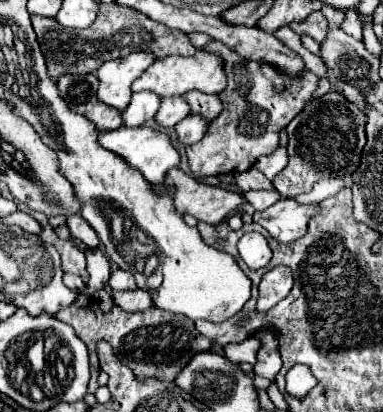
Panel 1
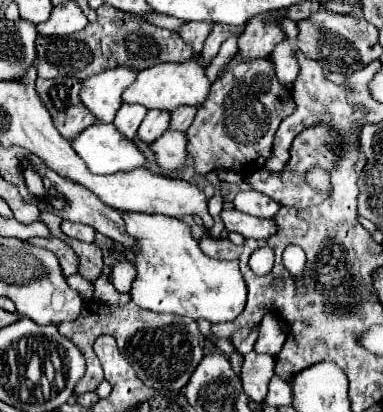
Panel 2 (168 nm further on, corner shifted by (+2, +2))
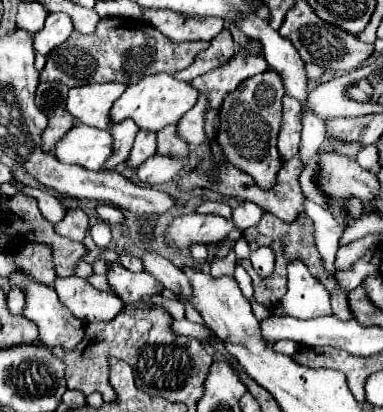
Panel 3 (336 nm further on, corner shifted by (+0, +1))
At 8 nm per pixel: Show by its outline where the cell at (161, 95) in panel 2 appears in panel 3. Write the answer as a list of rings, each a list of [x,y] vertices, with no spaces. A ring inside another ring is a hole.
[[[152,74],[148,78],[142,78],[138,84],[132,84],[126,88],[126,92],[114,102],[110,110],[112,122],[120,122],[124,118],[132,118],[140,128],[158,132],[168,124],[174,124],[182,118],[184,112],[188,112],[198,100],[198,92],[194,92],[194,86],[190,82],[176,80],[172,74]]]

